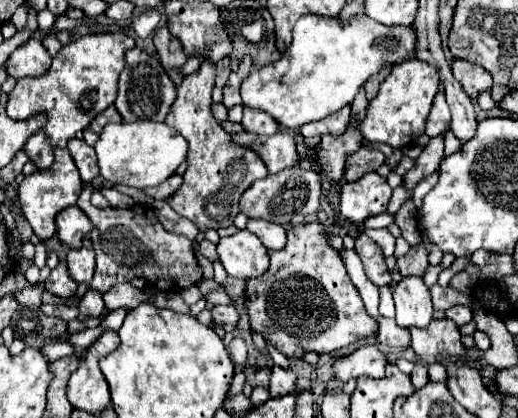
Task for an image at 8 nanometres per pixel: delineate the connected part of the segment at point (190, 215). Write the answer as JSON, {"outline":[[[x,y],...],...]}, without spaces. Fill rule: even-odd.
{"outline":[[[204,59],[202,67],[198,73],[188,75],[180,85],[178,85],[178,97],[166,117],[166,125],[174,127],[186,141],[188,141],[188,169],[184,173],[184,183],[180,185],[180,189],[168,197],[168,205],[182,217],[194,221],[198,225],[200,231],[208,231],[208,229],[224,229],[230,227],[234,223],[234,217],[240,213],[238,209],[238,201],[240,195],[258,179],[264,179],[268,175],[266,165],[262,163],[262,159],[248,147],[240,147],[234,145],[230,141],[230,133],[226,133],[218,121],[212,117],[210,105],[212,105],[212,87],[214,87],[214,65]]]}

